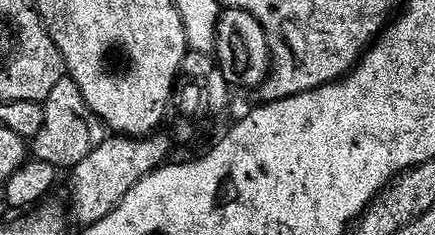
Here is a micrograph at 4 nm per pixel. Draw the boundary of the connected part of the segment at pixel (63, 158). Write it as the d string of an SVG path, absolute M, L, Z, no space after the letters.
M64 76L50 91L47 101L43 102L44 122L42 131L31 138L30 149L34 152L35 160L45 161L53 165L58 171L71 171L75 169L90 151L97 149L106 139L106 126L98 115L90 111L90 107L82 99L80 88L73 83L72 78Z

